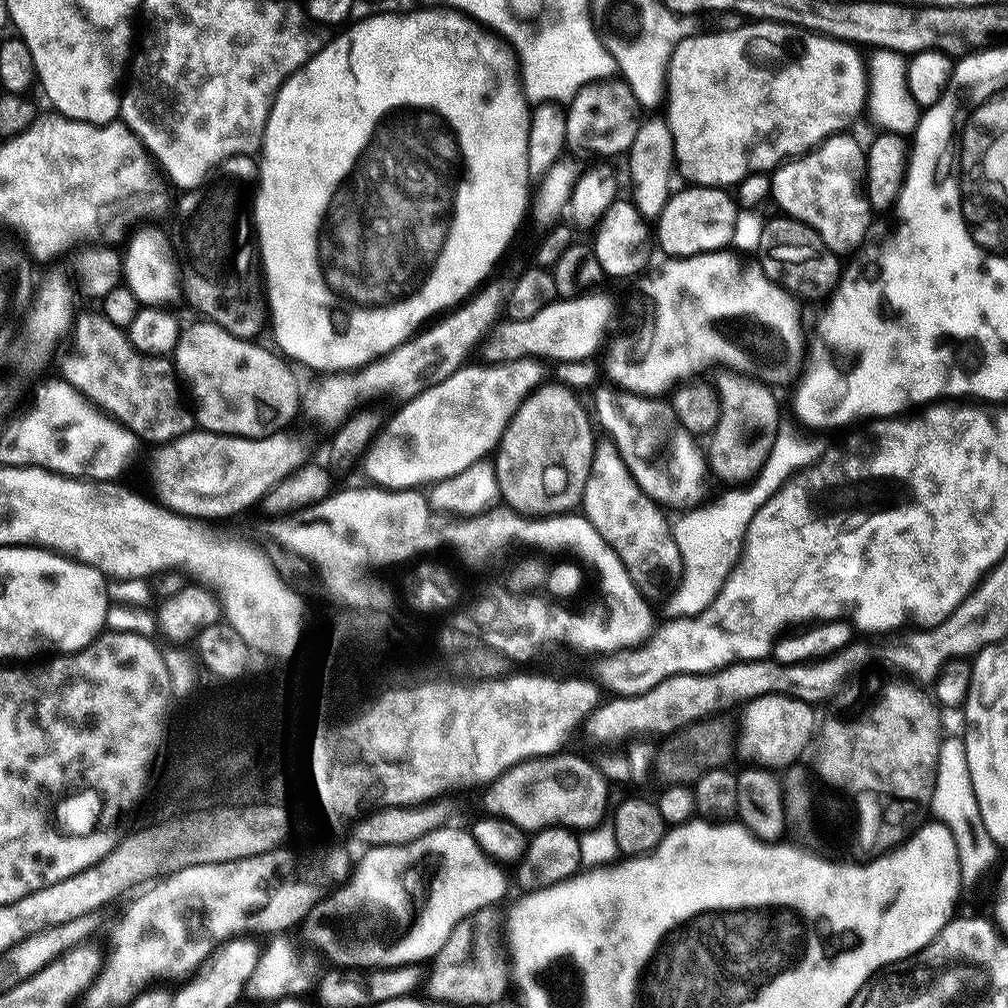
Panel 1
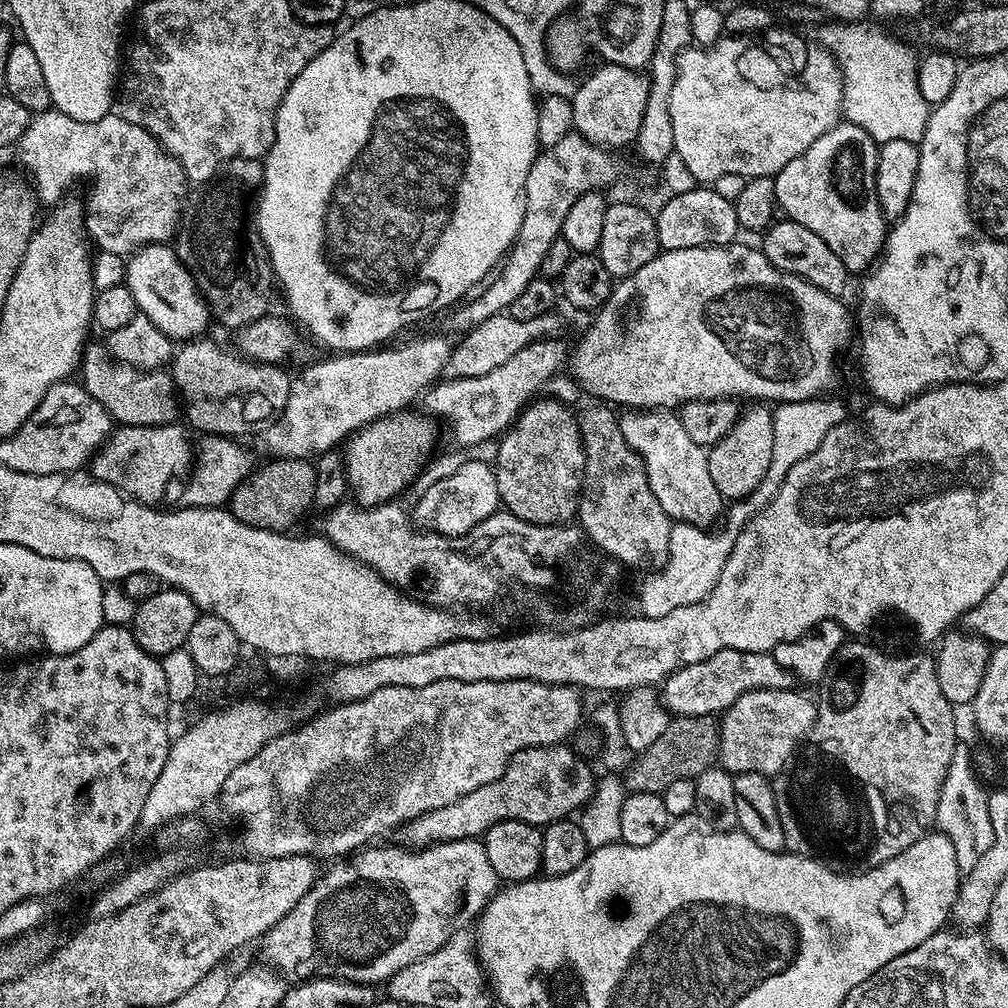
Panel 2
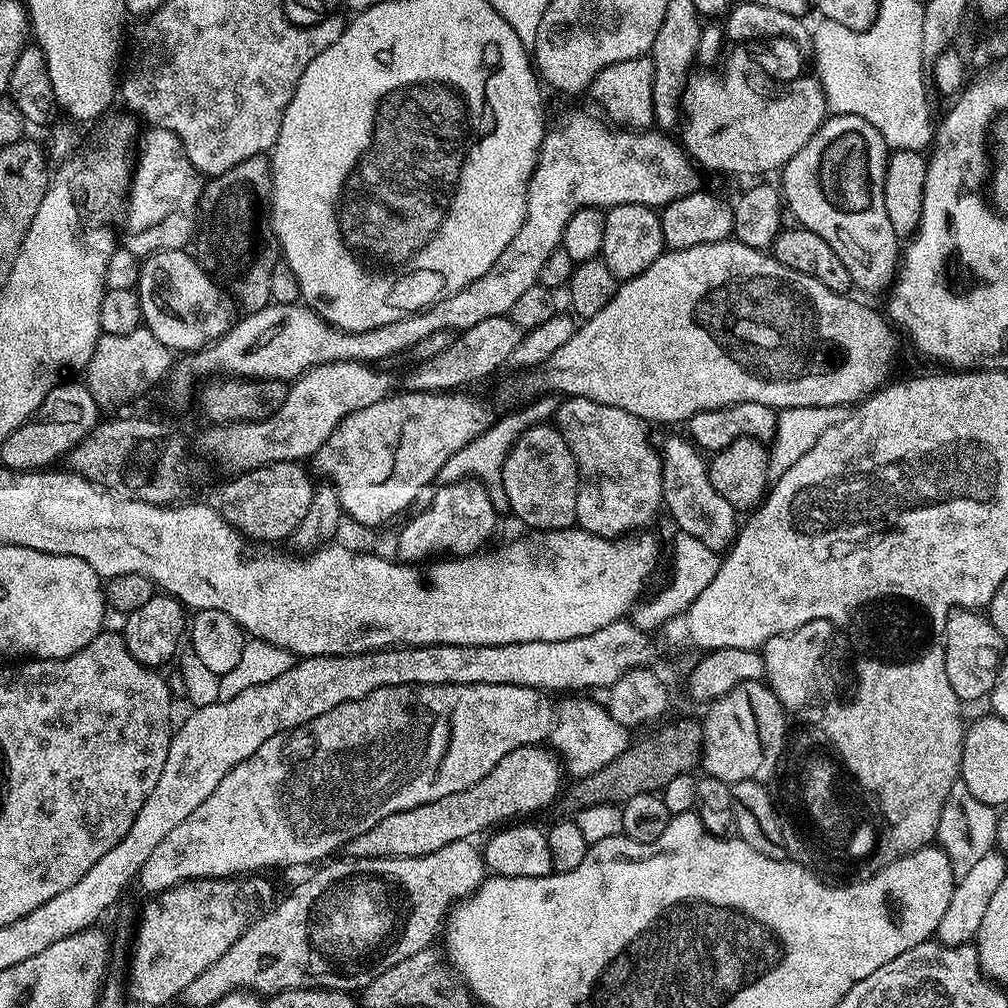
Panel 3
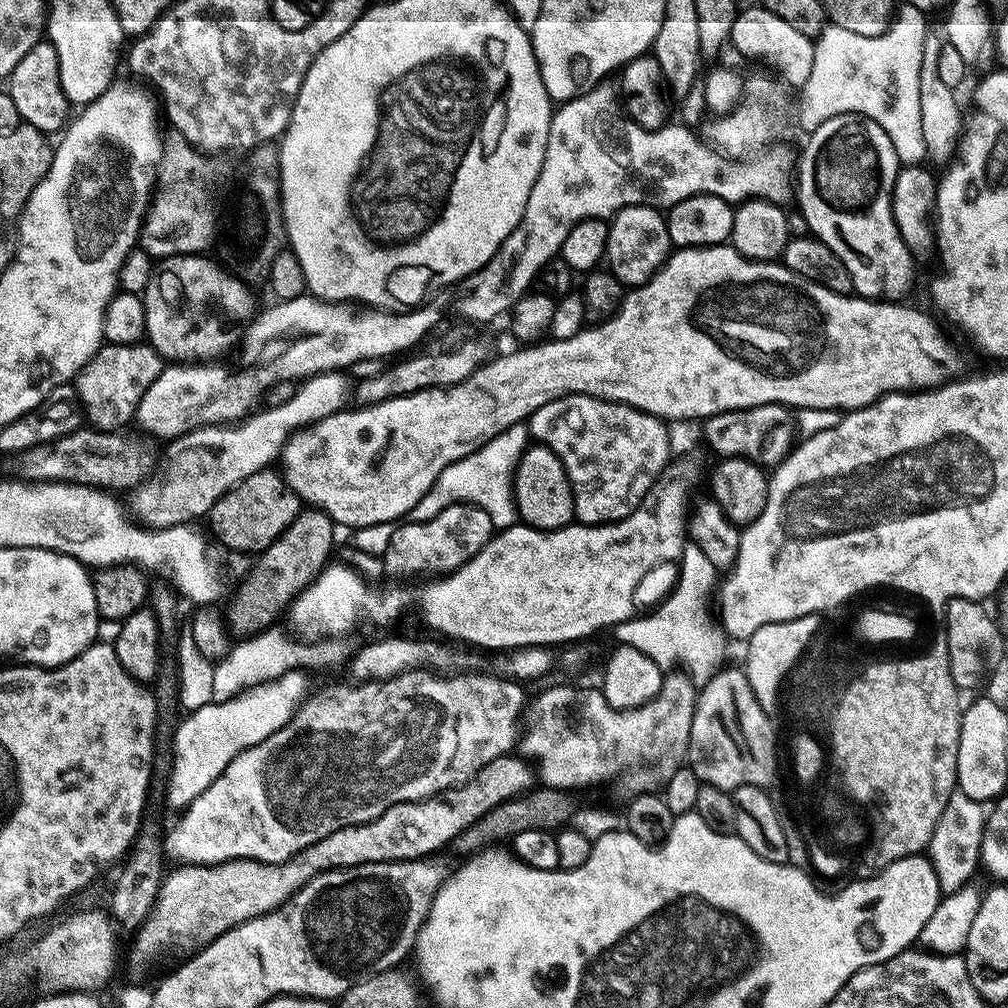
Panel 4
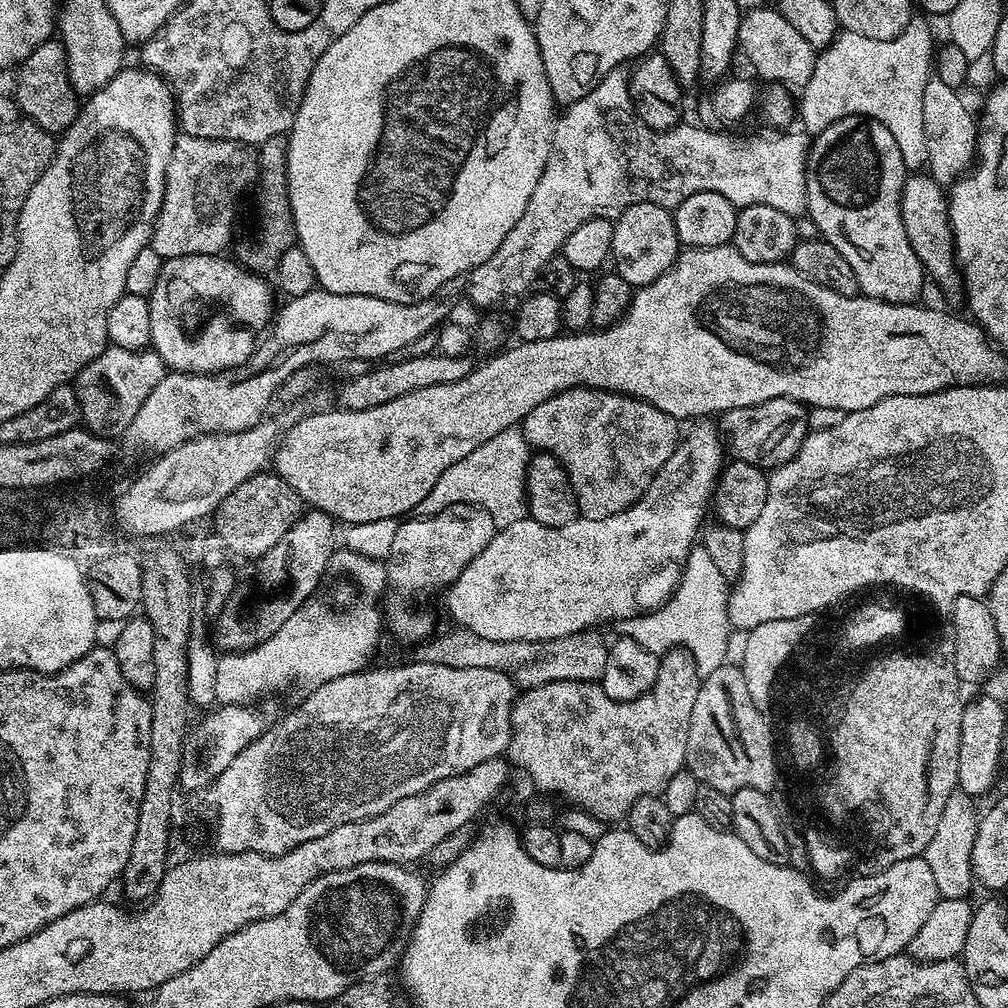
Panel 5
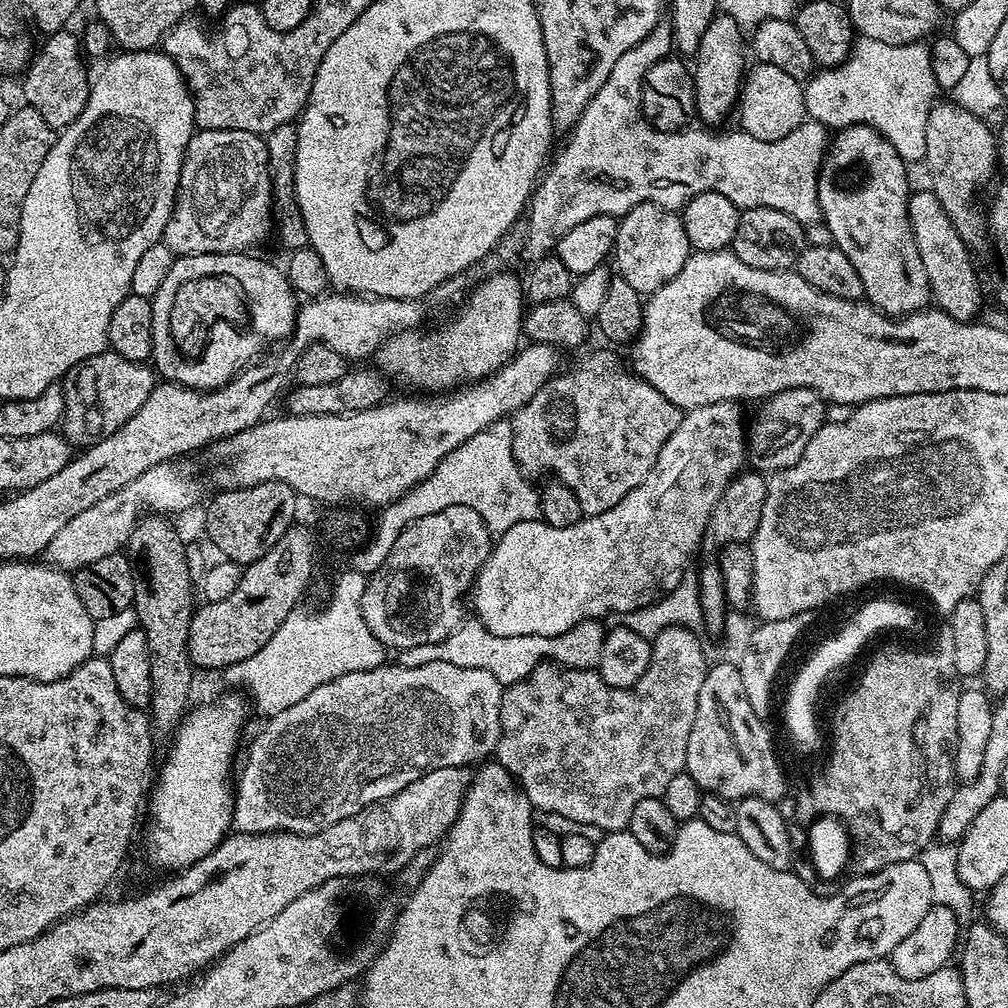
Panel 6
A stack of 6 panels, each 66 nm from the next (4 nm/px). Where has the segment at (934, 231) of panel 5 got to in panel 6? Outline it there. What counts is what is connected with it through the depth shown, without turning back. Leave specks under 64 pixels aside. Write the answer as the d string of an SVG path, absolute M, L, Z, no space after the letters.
M931 190L913 191L909 195L908 217L914 234L914 246L918 246L922 267L926 269L935 307L955 320L975 321L984 304L984 296L976 281L976 268L972 265L973 253L962 242L958 230L954 230L954 222L950 222L946 210L942 210L938 198Z

